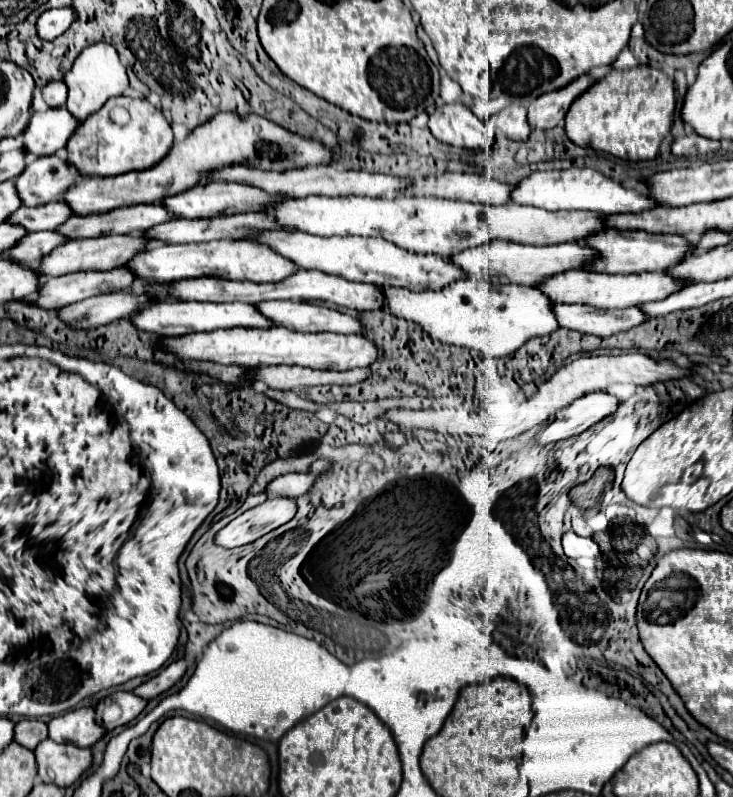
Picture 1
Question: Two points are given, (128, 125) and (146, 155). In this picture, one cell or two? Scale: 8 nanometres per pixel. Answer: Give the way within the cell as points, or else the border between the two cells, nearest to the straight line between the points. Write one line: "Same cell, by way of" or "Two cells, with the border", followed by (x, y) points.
Same cell, by way of (136, 142)

